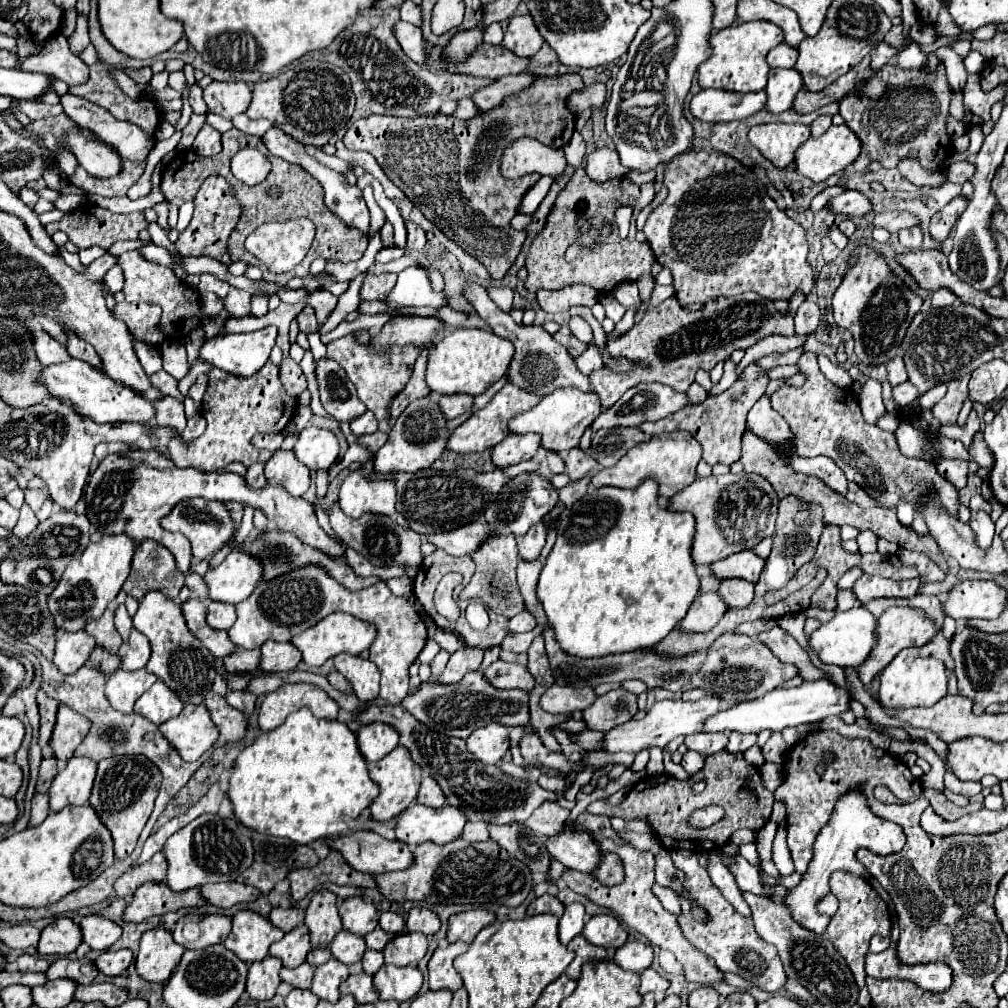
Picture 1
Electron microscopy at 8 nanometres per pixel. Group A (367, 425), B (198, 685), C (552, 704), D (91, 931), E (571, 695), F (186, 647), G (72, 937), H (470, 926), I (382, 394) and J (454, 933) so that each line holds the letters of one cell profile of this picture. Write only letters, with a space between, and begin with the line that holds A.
A
B F
C E
D
G
H J
I

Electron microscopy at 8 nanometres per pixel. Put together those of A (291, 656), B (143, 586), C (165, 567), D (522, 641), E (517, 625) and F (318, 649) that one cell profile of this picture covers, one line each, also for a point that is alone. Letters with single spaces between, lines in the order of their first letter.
A
B C
D
E
F

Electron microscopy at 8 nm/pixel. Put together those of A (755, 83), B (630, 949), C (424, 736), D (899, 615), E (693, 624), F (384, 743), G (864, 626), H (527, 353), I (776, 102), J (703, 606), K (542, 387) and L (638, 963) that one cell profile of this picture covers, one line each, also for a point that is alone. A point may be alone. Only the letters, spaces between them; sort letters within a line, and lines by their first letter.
A
B L
C
D
E J
F
G
H K
I

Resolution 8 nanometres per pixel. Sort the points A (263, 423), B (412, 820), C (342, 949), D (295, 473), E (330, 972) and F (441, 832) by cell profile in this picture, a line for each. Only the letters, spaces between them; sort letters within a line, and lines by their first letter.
A
B F
C
D
E

